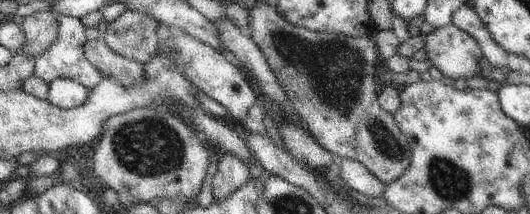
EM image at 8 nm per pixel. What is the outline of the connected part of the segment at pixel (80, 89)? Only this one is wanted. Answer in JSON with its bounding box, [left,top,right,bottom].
[48,77,90,110]

